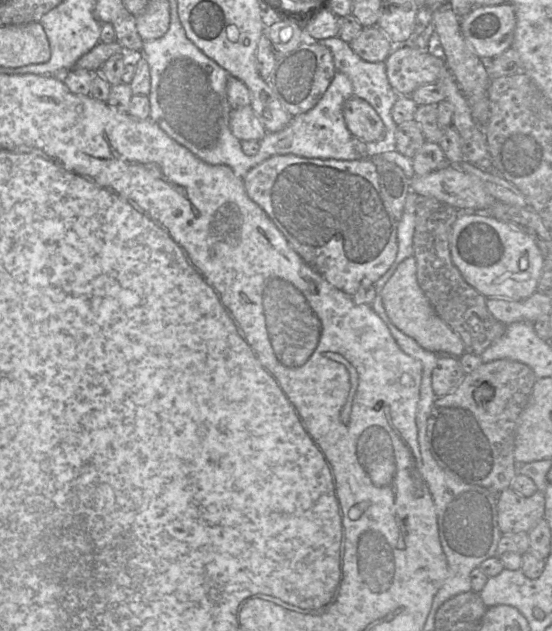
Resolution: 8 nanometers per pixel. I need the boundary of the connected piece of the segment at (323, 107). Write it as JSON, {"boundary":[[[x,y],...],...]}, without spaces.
{"boundary":[[[337,72],[328,89],[311,110],[295,115],[288,125],[277,132],[267,132],[260,140],[257,154],[250,156],[255,162],[266,160],[274,155],[292,154],[305,158],[358,160],[363,158],[353,147],[352,134],[348,130],[344,117],[343,106],[346,100],[354,96],[350,79]]]}

